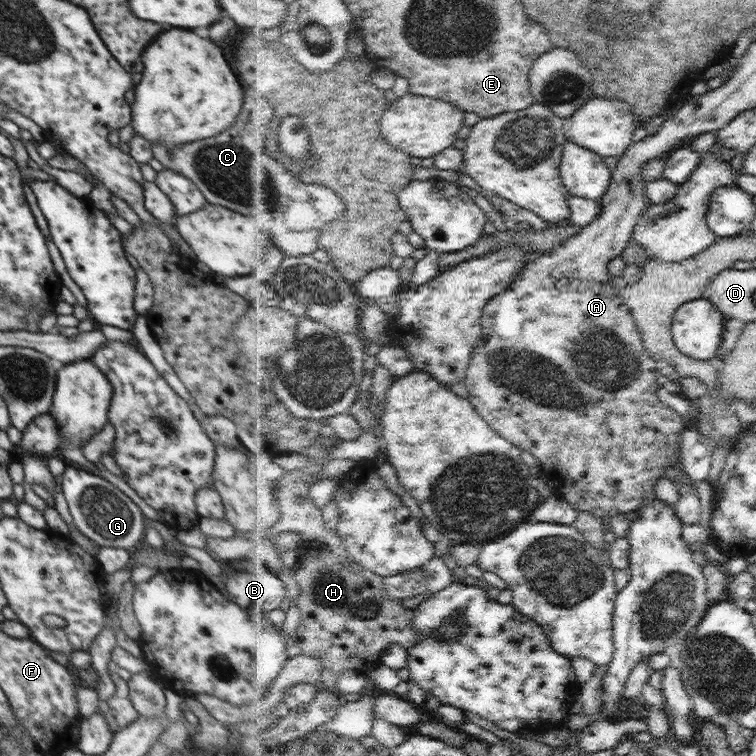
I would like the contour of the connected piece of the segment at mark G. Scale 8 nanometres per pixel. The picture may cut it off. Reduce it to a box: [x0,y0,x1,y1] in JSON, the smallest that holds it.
[62,467,148,549]

